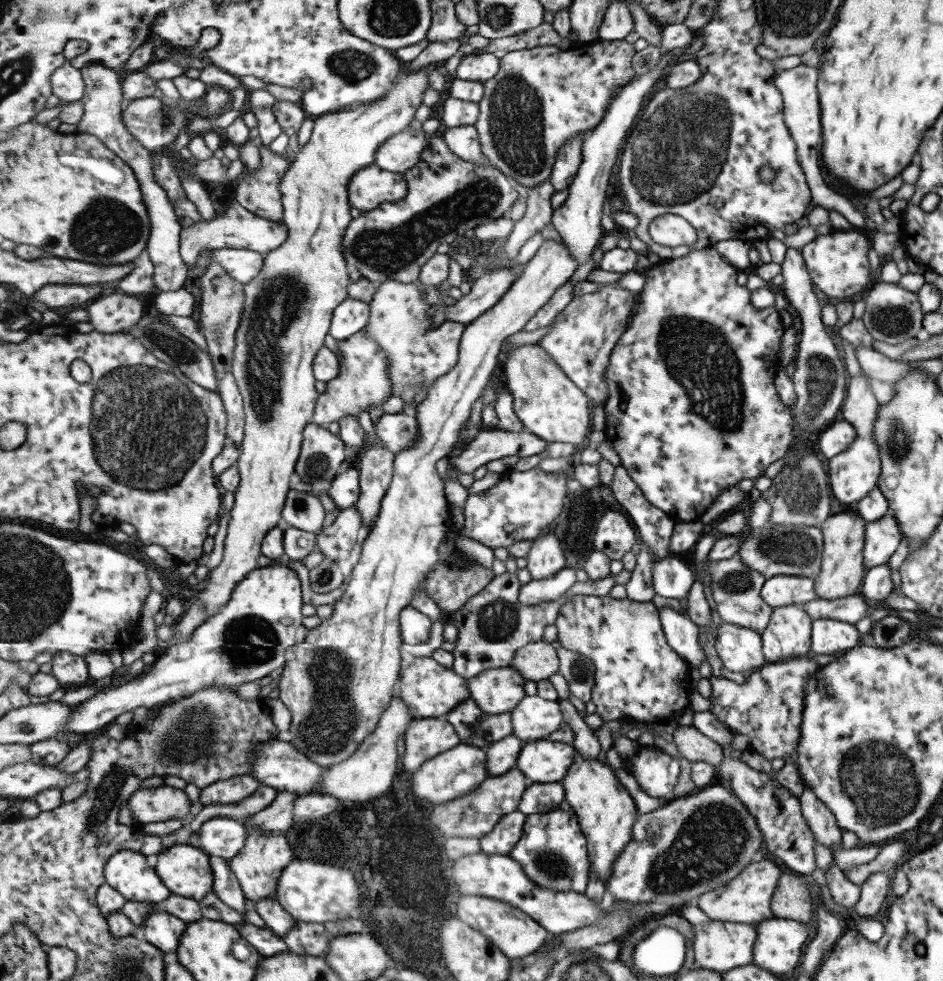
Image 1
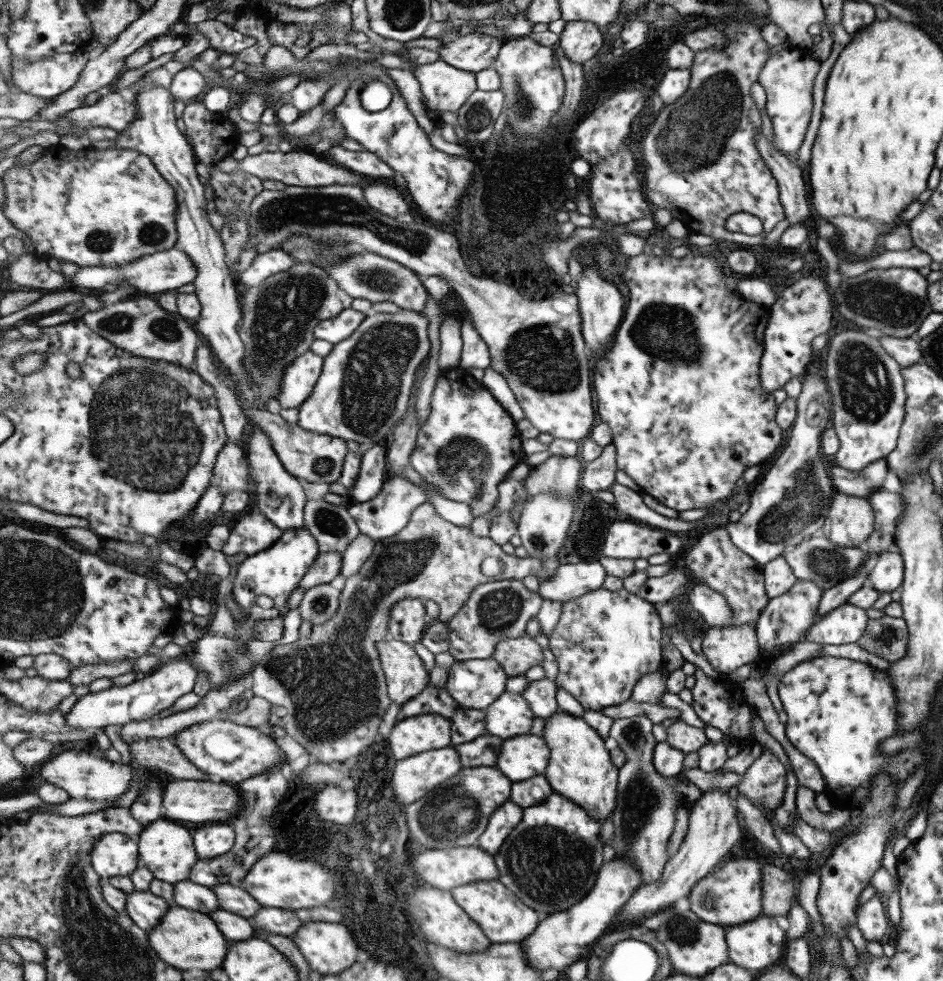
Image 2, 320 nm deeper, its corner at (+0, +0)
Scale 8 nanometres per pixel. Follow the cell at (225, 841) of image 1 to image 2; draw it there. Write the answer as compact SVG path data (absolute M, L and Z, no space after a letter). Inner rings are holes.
M208 823L196 829L193 838L199 859L229 854L236 845L236 833L229 823Z

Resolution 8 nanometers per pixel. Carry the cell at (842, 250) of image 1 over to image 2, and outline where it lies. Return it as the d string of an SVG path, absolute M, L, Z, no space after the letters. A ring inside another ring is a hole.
M822 275L800 278L780 292L770 306L771 320L764 330L763 357L760 359L760 379L765 393L781 389L790 378L800 378L810 360L811 340L825 333L831 316L833 316L834 300L831 300L829 288Z

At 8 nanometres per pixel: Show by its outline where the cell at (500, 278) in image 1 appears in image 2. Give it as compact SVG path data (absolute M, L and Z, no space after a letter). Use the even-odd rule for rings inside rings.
M402 309L395 314L370 312L350 338L338 342L324 358L321 379L308 401L299 409L299 427L343 441L352 440L359 446L386 443L387 436L408 413L412 390L417 382L417 370L427 361L431 350L429 327L430 320L415 310Z

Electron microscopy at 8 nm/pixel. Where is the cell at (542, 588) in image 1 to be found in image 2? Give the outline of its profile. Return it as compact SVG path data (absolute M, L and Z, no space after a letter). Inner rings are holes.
M599 562L562 564L558 572L540 585L540 595L544 599L569 602L604 585L606 568Z

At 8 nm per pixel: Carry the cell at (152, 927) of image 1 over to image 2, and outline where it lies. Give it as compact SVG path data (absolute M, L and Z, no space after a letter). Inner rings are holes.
M135 891L128 895L126 913L143 930L150 931L163 922L171 905L153 891Z

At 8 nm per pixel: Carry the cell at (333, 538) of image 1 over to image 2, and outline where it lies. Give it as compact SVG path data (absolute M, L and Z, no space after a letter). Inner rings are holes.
M321 552L309 572L301 579L299 588L309 590L320 584L333 582L342 572L343 552Z

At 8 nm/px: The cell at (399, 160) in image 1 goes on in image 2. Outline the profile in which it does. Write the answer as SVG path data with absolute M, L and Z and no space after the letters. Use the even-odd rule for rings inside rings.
M335 145L330 148L328 157L336 165L377 179L391 179L397 174L397 171L391 168L385 160L379 158L377 154L357 148L354 145Z

